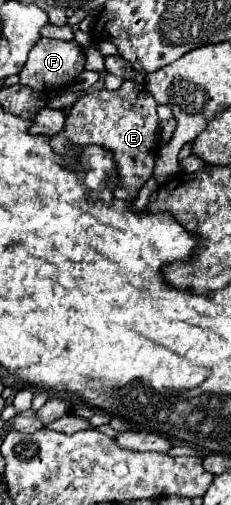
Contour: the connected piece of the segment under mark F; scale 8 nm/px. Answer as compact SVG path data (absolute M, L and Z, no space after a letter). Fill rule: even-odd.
M41 37L37 41L37 45L33 47L33 51L29 53L29 59L27 59L23 71L19 73L19 77L21 77L23 85L31 87L37 93L51 91L51 89L65 89L77 79L77 75L81 75L85 71L85 61L87 61L87 57L75 39L57 41L57 39Z

